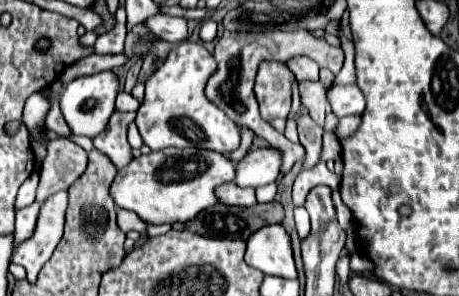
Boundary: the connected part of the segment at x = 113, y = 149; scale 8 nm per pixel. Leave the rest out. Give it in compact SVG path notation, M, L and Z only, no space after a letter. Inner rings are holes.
M117 109L109 117L107 127L93 137L95 149L105 153L115 167L123 167L131 161L131 147L127 145L127 125L135 119L135 113L119 113Z

